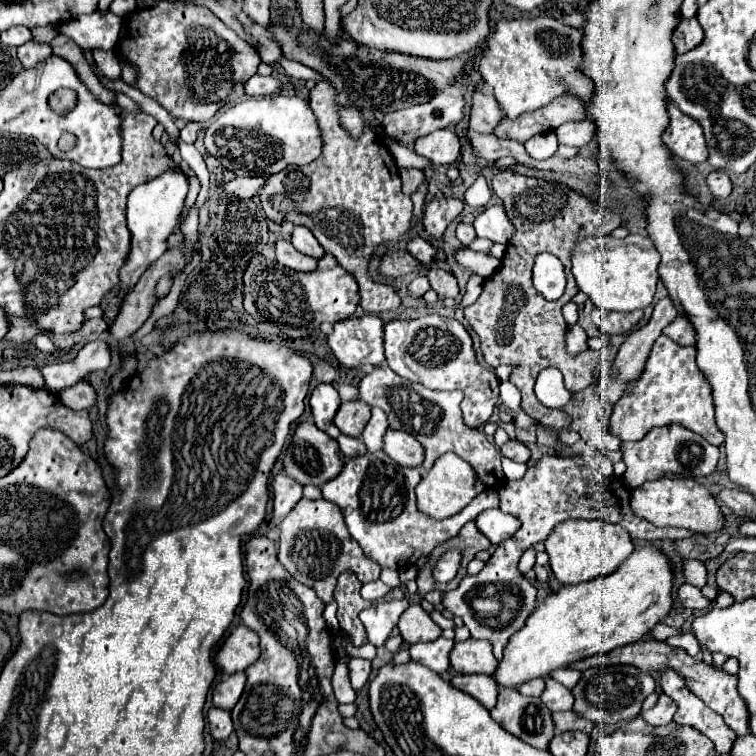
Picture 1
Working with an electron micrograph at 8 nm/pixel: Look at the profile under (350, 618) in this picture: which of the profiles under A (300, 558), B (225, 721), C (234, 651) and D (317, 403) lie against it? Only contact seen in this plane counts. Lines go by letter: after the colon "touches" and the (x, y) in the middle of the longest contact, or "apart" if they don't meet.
A: touches (340, 575)
B: apart
C: apart
D: apart

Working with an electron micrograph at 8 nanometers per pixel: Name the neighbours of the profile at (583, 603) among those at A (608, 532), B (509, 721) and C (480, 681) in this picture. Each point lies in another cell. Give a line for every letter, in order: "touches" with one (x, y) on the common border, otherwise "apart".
A: touches (601, 576)
B: touches (508, 688)
C: touches (495, 681)

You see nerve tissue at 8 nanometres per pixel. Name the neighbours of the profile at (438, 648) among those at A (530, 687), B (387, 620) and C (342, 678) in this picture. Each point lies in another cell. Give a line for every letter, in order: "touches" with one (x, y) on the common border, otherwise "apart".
A: apart
B: apart
C: apart

